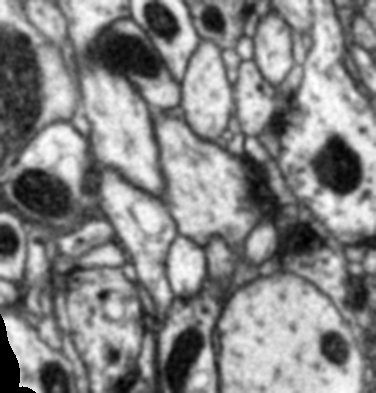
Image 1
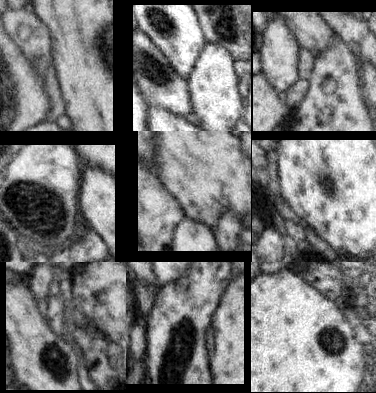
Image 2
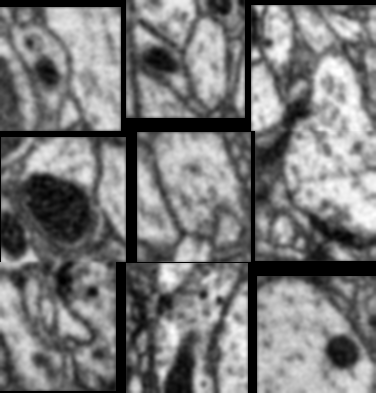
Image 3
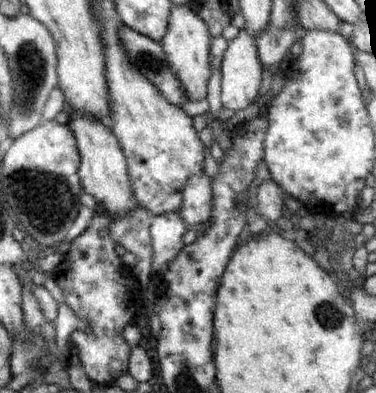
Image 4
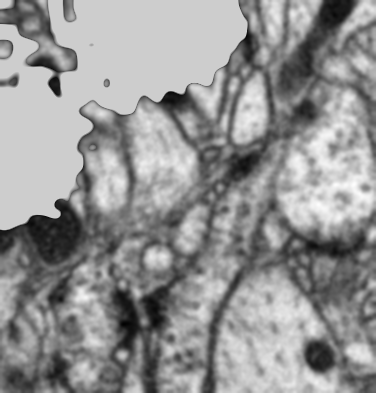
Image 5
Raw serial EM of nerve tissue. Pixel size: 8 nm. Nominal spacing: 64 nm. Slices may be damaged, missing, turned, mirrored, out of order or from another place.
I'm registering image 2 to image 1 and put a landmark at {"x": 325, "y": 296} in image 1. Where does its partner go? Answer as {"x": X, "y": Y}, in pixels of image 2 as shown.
{"x": 324, "y": 299}

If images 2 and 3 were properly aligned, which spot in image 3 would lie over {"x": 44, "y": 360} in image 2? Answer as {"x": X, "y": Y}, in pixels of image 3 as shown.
{"x": 34, "y": 367}

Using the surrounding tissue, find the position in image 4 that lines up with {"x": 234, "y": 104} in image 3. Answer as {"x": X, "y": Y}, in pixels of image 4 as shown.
{"x": 219, "y": 98}

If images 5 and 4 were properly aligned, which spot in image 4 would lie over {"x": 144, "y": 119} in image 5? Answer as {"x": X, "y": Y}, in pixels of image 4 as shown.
{"x": 125, "y": 89}

